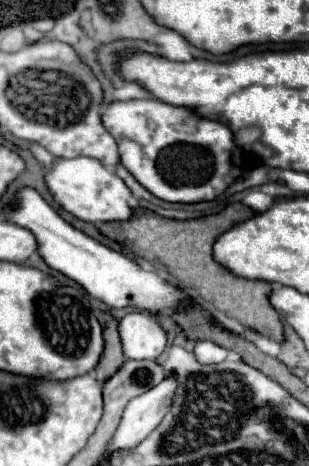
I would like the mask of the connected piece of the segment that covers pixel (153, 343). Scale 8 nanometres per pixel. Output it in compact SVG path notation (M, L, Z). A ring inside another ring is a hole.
M129 312L119 320L119 336L125 358L155 360L167 348L167 334L159 322L145 312Z

